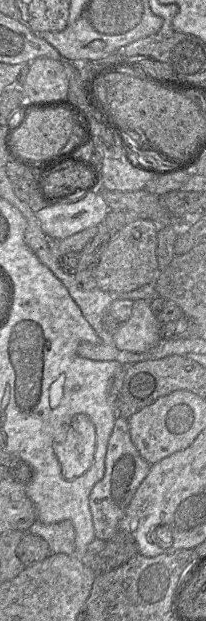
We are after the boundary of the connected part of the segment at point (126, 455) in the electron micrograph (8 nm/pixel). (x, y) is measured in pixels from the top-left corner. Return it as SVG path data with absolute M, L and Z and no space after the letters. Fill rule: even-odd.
M117 416L107 444L104 475L94 485L89 495L94 534L97 539L104 541L108 540L118 530L119 522L125 516L131 499L148 475L151 466L141 457L132 443L127 420Z

